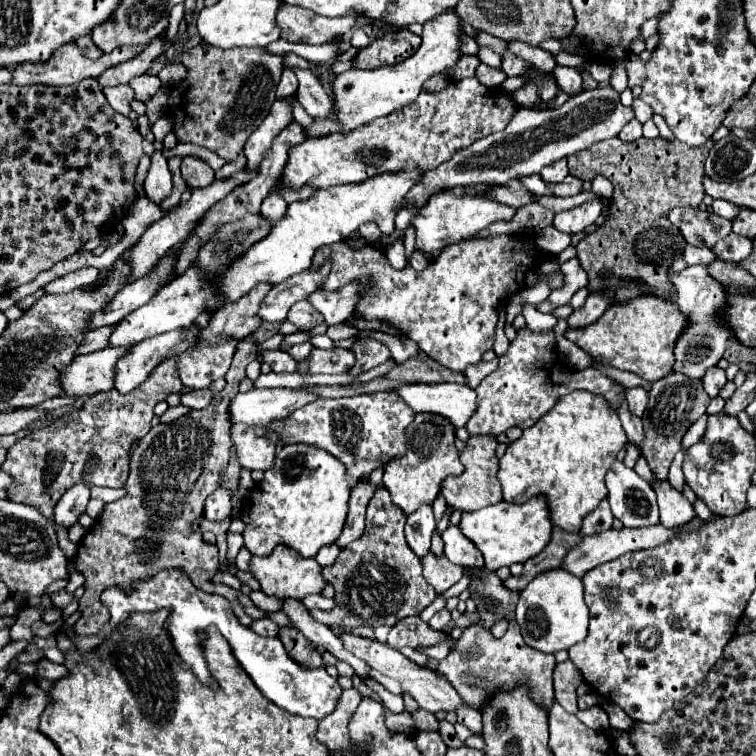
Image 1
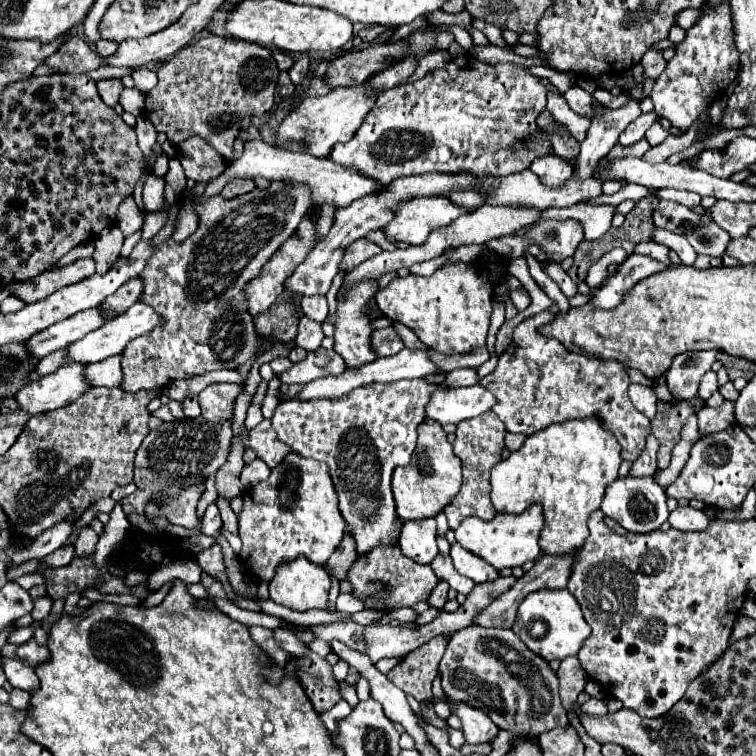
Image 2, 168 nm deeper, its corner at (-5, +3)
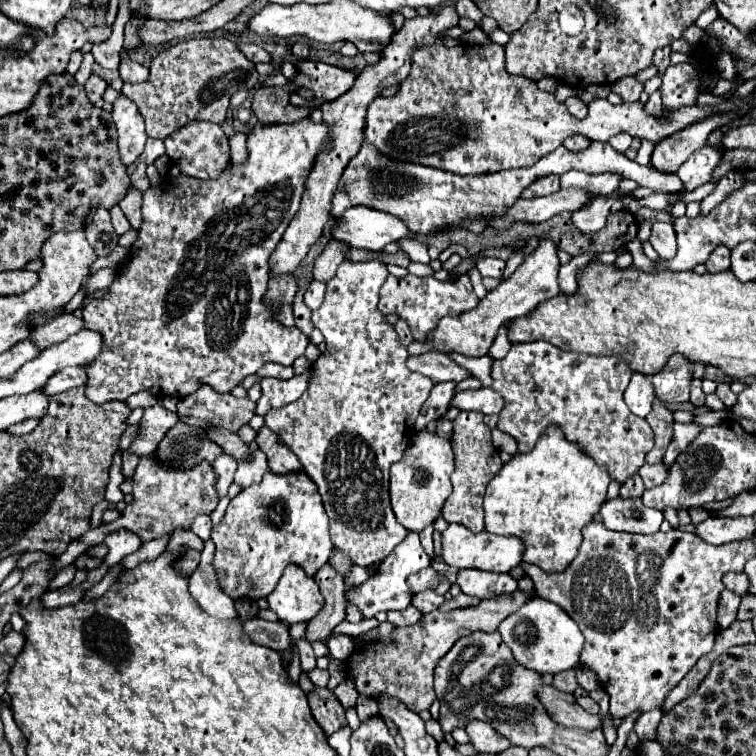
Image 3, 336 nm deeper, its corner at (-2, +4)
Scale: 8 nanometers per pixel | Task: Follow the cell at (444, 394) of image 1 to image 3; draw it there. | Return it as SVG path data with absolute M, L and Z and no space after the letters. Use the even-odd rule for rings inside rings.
M493 388L463 390L453 396L451 406L457 410L477 410L483 414L499 414L503 408L503 398Z

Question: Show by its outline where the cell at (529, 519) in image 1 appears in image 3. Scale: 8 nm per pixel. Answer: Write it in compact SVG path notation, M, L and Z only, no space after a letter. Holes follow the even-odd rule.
M449 524L449 528L441 534L443 536L443 558L447 564L455 568L479 568L485 572L509 572L511 568L521 564L521 546L519 538L489 534L487 530L473 534L463 524Z

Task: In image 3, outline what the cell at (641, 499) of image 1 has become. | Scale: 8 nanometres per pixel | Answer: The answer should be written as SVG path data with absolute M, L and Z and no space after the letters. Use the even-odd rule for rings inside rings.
M613 498L601 504L603 524L609 530L655 534L663 522L663 512L647 508L641 498Z

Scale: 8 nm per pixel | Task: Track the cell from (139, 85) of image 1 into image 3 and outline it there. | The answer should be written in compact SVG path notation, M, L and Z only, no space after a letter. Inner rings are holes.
M129 56L121 58L121 66L119 66L119 72L121 72L121 78L123 82L131 82L131 84L141 84L149 78L149 68L131 60Z

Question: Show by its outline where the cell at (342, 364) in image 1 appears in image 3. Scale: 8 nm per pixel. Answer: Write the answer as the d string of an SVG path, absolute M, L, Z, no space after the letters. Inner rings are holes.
M313 366L305 370L299 376L293 376L289 380L279 380L279 378L263 378L261 388L263 394L257 402L257 414L265 416L271 408L281 408L289 402L295 402L309 386L309 378L313 376Z

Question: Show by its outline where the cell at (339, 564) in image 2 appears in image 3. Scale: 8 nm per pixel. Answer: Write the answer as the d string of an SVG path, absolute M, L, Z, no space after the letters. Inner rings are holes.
M329 562L315 574L315 580L325 598L325 606L321 608L321 614L317 614L313 622L309 622L309 628L305 632L305 638L309 642L325 640L331 634L331 630L345 620L347 610L343 578L337 574L337 570L331 570Z

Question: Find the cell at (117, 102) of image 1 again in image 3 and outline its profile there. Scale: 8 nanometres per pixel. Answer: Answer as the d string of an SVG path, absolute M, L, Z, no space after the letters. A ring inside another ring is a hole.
M89 76L89 80L85 82L85 90L87 90L87 96L91 102L99 102L103 98L103 92L107 90L107 82L101 78L101 76Z

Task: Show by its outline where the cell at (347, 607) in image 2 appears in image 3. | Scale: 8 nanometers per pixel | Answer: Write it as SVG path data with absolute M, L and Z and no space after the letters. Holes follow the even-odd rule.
M409 532L405 536L405 540L379 564L379 574L369 578L361 586L347 590L345 598L347 598L349 604L355 604L363 612L365 618L373 618L379 612L403 610L403 608L407 608L411 604L411 592L409 592L409 588L405 584L407 576L417 572L417 570L421 570L421 568L427 568L427 566L431 566L431 556L427 556L427 552L423 550L419 534L417 532Z

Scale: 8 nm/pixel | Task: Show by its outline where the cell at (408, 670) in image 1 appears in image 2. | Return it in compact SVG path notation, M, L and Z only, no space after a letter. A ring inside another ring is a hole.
M446 699L446 703L449 704L451 712L462 719L462 725L464 725L462 731L464 731L466 743L470 743L470 745L480 745L480 743L492 743L492 741L494 741L494 737L498 735L498 727L492 723L492 719L484 717L482 711L474 711L474 707L468 707L466 703L450 703L448 699Z

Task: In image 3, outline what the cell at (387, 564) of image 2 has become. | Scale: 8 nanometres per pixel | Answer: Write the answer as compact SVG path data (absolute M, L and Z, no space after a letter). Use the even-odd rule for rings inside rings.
M425 568L425 570L419 570L419 572L415 572L415 574L409 576L411 594L423 592L423 590L431 590L437 584L439 584L439 580L437 580L437 572L433 568Z

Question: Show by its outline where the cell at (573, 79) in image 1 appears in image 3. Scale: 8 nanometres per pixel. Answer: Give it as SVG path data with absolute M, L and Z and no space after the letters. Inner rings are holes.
M569 96L565 100L565 106L567 106L569 114L573 114L575 118L585 118L587 116L587 104L579 96Z

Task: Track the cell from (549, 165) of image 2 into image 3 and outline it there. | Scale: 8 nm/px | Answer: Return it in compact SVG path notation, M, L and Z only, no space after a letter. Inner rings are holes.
M545 176L545 178L537 178L537 182L533 182L531 186L527 186L523 190L523 198L533 198L533 196L547 196L559 190L559 176Z

